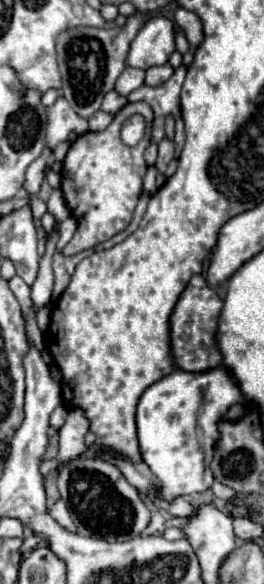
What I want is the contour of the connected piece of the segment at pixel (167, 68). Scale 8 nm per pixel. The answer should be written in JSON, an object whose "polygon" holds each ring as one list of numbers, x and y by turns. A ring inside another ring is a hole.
{"polygon":[[163,64,163,66,153,66,147,70,147,76,145,76,145,84,147,86,159,86,163,82,167,82,173,74,173,68,171,64]]}

